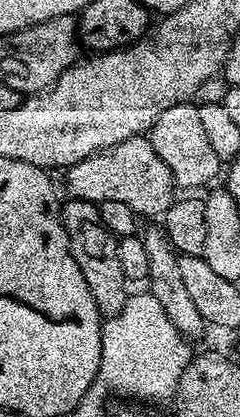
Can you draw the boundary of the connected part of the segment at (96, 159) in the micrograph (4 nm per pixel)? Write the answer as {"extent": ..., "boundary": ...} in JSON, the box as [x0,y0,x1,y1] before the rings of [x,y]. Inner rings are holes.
{"extent":[64,135,176,217],"boundary":[[[141,135],[128,141],[120,141],[120,145],[112,145],[107,151],[97,151],[92,157],[65,168],[64,175],[66,187],[73,198],[96,204],[105,199],[121,201],[138,217],[161,217],[174,204],[176,198],[176,184],[168,165],[160,161],[160,153],[152,149],[149,138]]]}

